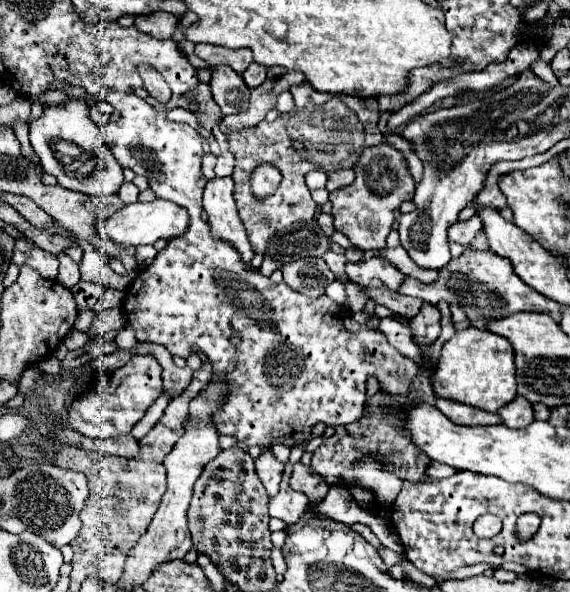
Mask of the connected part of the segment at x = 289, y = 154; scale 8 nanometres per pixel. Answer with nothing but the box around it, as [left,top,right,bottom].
[226,82,378,252]

